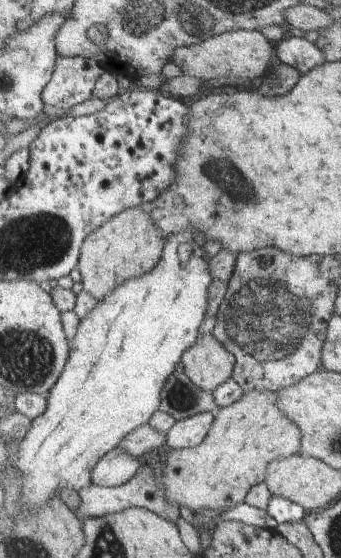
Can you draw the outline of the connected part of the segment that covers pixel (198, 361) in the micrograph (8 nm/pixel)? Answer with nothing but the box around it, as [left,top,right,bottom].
[182,332,236,391]

